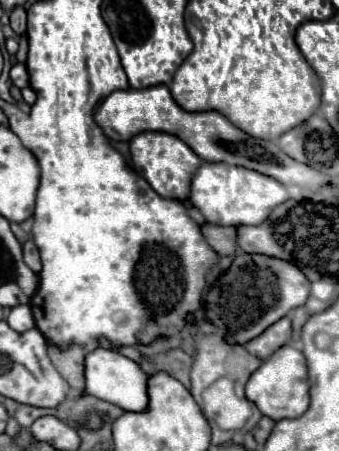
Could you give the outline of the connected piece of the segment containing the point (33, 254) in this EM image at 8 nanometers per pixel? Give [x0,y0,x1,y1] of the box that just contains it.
[23,240,41,274]

